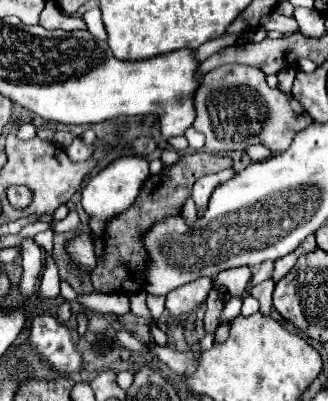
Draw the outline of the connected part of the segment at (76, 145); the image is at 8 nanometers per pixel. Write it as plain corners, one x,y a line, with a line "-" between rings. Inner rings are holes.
74,139
64,151
66,151
66,155
70,157
70,161
86,161
86,159
92,157
94,145
92,145
92,147
86,147
80,139

